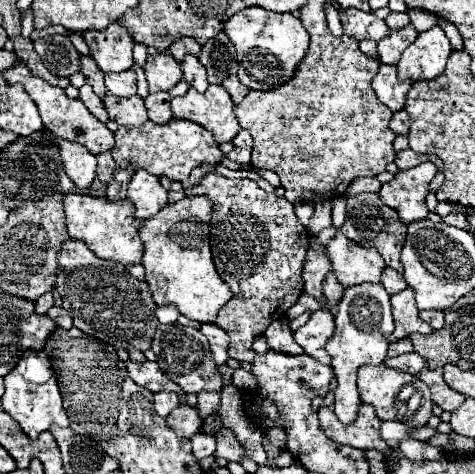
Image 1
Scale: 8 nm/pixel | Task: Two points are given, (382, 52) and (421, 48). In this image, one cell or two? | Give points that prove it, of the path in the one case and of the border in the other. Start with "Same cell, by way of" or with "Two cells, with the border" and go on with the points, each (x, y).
Two cells, with the border (397, 65), (405, 48), (417, 39), (418, 33)

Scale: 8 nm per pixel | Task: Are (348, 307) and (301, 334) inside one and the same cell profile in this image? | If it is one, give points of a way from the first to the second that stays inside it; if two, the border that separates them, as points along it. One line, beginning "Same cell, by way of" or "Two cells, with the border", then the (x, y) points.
Two cells, with the border (330, 365), (330, 363), (332, 362), (332, 356), (326, 351), (326, 345), (329, 341), (329, 338), (333, 335), (333, 332), (335, 331), (334, 312)

